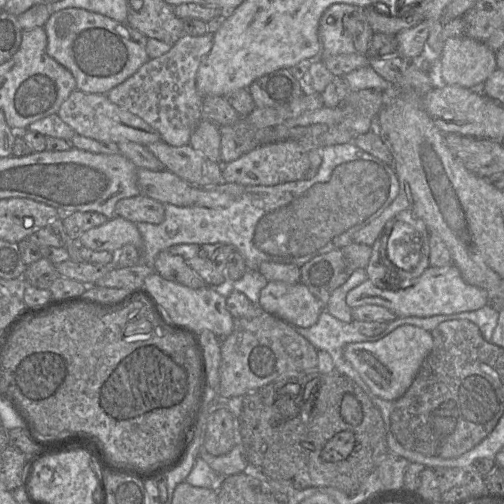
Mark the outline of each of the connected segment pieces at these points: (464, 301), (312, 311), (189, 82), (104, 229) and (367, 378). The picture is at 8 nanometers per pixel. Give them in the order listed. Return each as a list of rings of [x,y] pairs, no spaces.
[[[452,263],[445,267],[429,266],[420,277],[399,290],[390,291],[375,286],[366,279],[350,290],[346,296],[350,308],[373,304],[383,306],[398,317],[431,317],[475,311],[489,303],[487,292],[479,287],[467,284],[458,268]]]
[[[269,281],[260,293],[258,305],[291,326],[302,328],[316,324],[323,311],[320,302],[301,282]]]
[[[183,35],[168,52],[150,59],[106,96],[157,130],[163,142],[173,146],[189,144],[193,131],[203,119],[203,96],[197,90],[197,72],[203,57],[213,46],[213,35]]]
[[[116,216],[106,223],[84,232],[79,243],[94,251],[115,253],[123,246],[131,244],[141,251],[143,240],[135,223]]]
[[[402,325],[378,341],[347,344],[343,353],[376,396],[387,401],[396,401],[410,387],[432,347],[433,338],[429,331]]]

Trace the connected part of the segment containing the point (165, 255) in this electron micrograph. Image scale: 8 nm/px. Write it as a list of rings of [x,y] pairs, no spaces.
[[[161,251],[155,258],[152,267],[156,273],[184,286],[199,289],[207,286],[206,282],[176,254]]]

